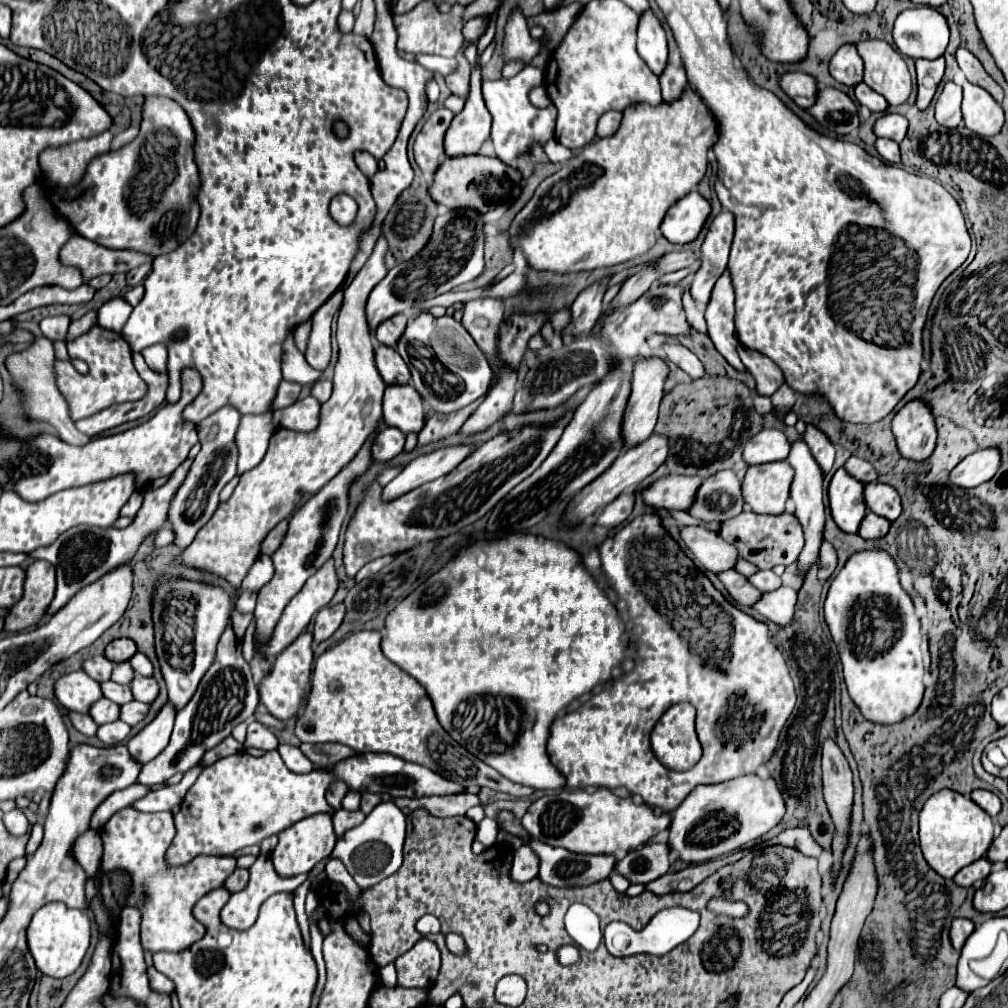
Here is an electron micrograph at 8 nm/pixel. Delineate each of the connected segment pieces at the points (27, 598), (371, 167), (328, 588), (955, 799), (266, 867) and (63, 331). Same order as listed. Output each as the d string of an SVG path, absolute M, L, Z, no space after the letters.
M34 560L26 568L26 582L24 582L24 596L18 604L12 606L4 630L18 632L28 626L34 626L42 620L48 604L54 598L56 590L56 574L52 564L44 560Z
M354 152L354 160L356 160L356 166L364 172L364 176L368 176L368 178L372 178L374 176L374 172L378 170L378 162L376 162L376 158L372 158L372 154L368 154L368 152Z
M328 560L328 562L320 568L320 572L316 572L316 574L304 584L304 588L288 603L278 624L276 624L276 628L274 628L274 634L272 634L270 642L266 644L266 648L262 648L262 652L264 652L268 658L274 658L276 654L280 654L282 650L294 642L294 640L306 630L306 626L310 624L312 616L332 600L336 588L338 588L338 578L336 578L336 570L334 570L334 560Z
M948 788L936 792L936 796L924 802L920 810L920 848L926 862L944 878L954 878L954 874L972 864L974 860L986 856L992 844L992 818L986 812L980 812L972 800L962 796L960 792L952 792Z
M260 854L258 860L254 862L254 866L250 868L250 882L244 890L236 892L230 896L228 904L222 908L222 922L230 928L236 930L246 930L250 928L256 918L258 918L258 908L260 904L274 892L280 890L288 890L294 892L300 884L304 884L308 880L310 874L300 874L288 880L282 880L272 866L270 856Z
M50 316L50 318L44 318L44 320L40 322L42 334L44 334L48 340L52 340L52 342L66 340L68 326L70 326L70 318L68 318L68 316Z

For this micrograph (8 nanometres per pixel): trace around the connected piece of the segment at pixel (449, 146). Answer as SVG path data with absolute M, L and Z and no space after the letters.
M474 64L470 78L470 96L466 98L466 106L460 114L454 116L444 138L446 154L448 156L478 154L480 146L490 136L490 122L492 116L480 92L480 70L478 64Z

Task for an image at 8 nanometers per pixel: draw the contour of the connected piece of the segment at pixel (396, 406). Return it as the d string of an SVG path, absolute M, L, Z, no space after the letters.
M388 386L384 392L384 422L404 434L418 434L424 428L426 412L420 394L410 386Z

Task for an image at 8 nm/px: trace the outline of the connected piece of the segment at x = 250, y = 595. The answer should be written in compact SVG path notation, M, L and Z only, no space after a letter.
M242 590L240 596L234 602L234 610L240 612L240 614L252 614L254 612L254 604L256 604L256 592Z

